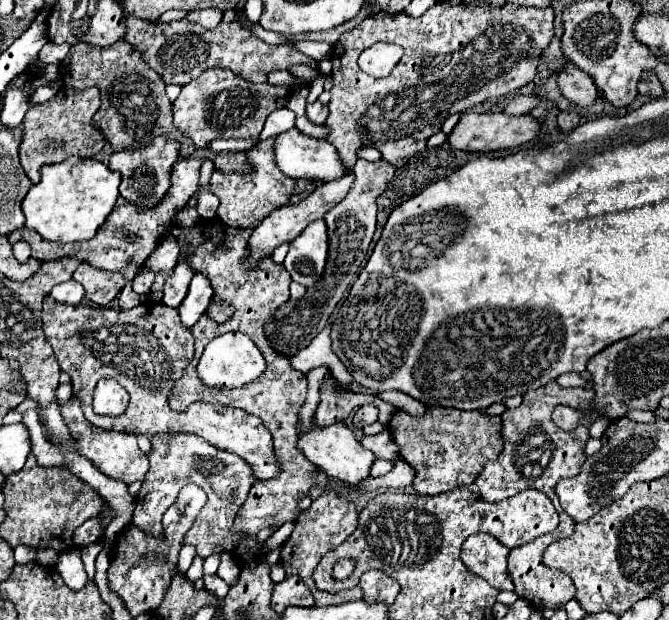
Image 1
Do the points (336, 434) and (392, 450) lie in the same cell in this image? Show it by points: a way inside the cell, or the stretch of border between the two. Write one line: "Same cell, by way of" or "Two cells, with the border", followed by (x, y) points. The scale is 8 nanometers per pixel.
Two cells, with the border (360, 438), (360, 443), (362, 443), (362, 445), (366, 449), (372, 451), (372, 453), (374, 453), (374, 455), (376, 456), (376, 459)

